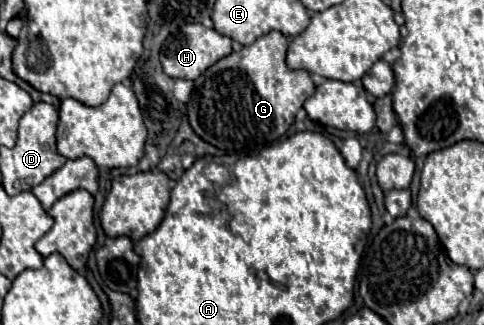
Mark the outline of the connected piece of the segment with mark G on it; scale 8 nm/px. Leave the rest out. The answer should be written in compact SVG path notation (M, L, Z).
M273 30L261 38L257 38L253 44L245 46L239 52L231 52L229 56L215 62L211 68L207 68L197 80L195 90L191 94L191 100L187 102L187 116L191 128L209 144L223 148L227 154L235 156L255 156L265 146L271 146L277 142L293 124L297 110L303 106L303 102L315 92L315 84L311 80L311 74L307 70L289 70L285 64L289 40L281 32Z

